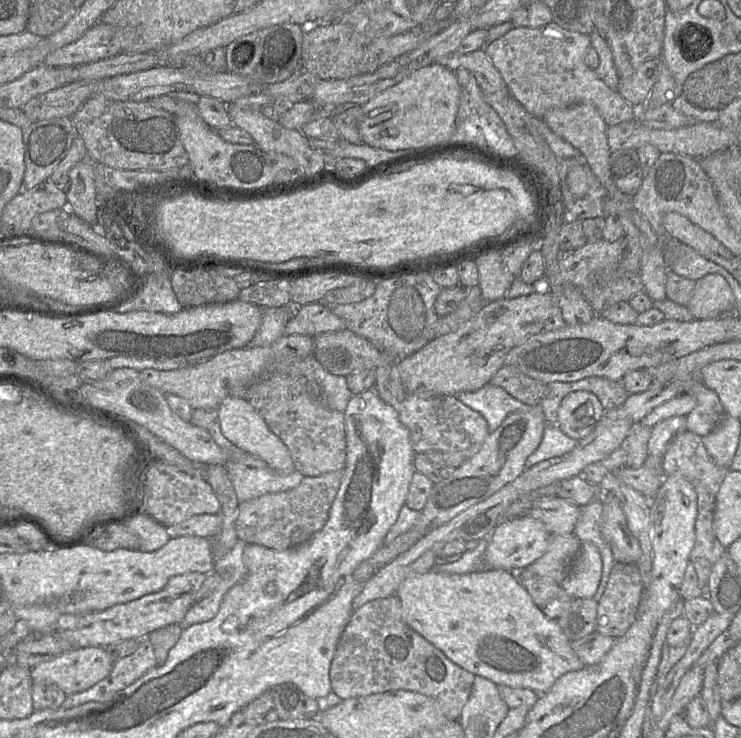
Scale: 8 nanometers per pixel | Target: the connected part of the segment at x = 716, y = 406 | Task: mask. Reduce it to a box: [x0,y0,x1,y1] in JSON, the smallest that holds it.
[686,380,725,438]

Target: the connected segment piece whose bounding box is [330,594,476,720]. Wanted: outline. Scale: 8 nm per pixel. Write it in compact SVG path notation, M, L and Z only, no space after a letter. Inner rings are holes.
M395 594L372 600L354 610L341 635L330 668L332 692L342 700L408 690L434 698L449 720L458 720L461 716L475 676L455 664L406 623Z

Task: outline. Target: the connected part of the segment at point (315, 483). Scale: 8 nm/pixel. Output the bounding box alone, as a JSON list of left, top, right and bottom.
[235,470,343,550]

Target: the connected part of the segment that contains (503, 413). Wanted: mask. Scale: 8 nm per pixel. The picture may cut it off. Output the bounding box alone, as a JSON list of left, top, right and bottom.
[451,383,531,433]

